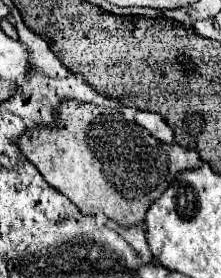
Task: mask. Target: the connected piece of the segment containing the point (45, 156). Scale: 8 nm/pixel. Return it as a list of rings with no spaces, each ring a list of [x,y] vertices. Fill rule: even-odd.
[[[64,101],[58,129],[32,127],[18,139],[18,147],[44,179],[68,195],[84,215],[104,213],[122,227],[144,225],[148,207],[168,189],[178,173],[198,169],[202,159],[194,149],[154,139],[136,121],[128,121],[118,109]]]

